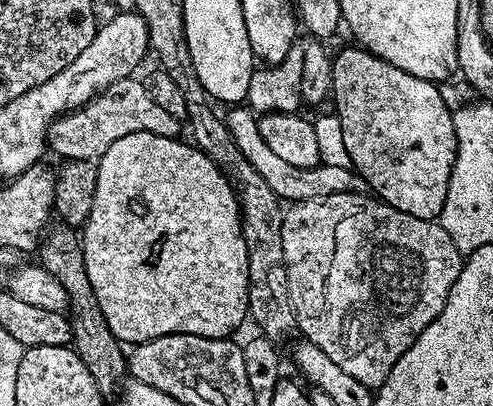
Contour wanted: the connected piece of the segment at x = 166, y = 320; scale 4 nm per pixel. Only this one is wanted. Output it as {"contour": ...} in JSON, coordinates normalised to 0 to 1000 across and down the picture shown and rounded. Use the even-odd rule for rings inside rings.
{"contour":[[[262,328],[262,337],[245,337],[245,347],[229,347],[221,367],[201,384],[197,399],[197,470],[189,475],[189,515],[181,515],[181,534],[164,562],[168,594],[168,650],[172,672],[181,672],[181,702],[189,702],[189,732],[197,732],[197,751],[205,751],[205,771],[213,771],[213,791],[241,842],[272,850],[310,840],[337,825],[398,825],[426,835],[456,835],[475,828],[477,813],[503,783],[501,714],[505,712],[505,672],[501,670],[501,626],[497,623],[497,584],[493,547],[485,532],[485,490],[469,448],[448,426],[424,387],[394,352],[369,340],[327,337],[318,328]]]}

